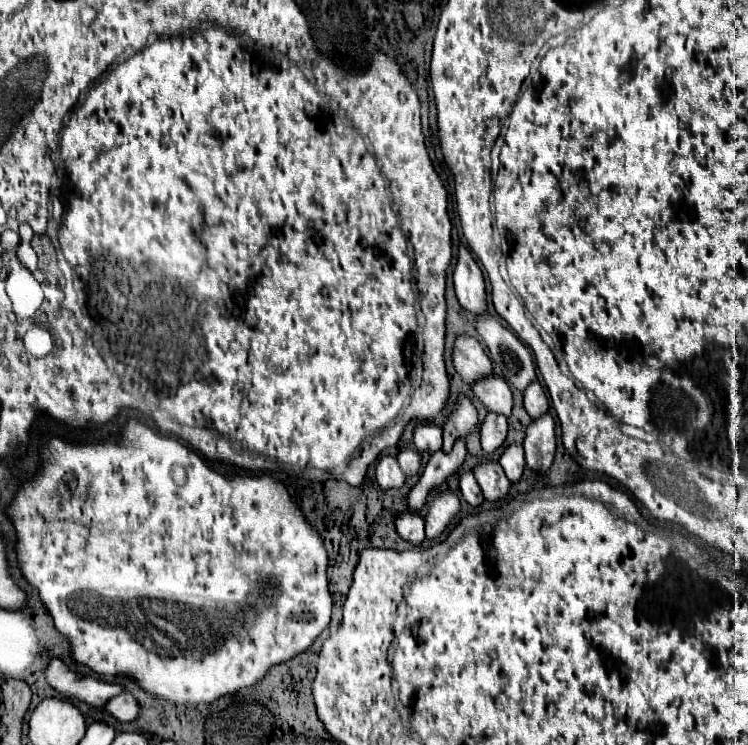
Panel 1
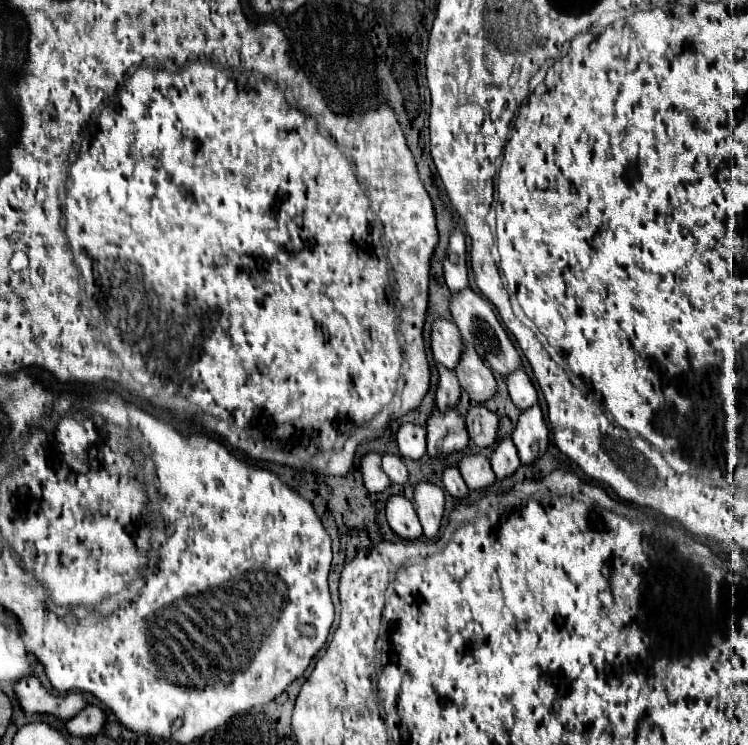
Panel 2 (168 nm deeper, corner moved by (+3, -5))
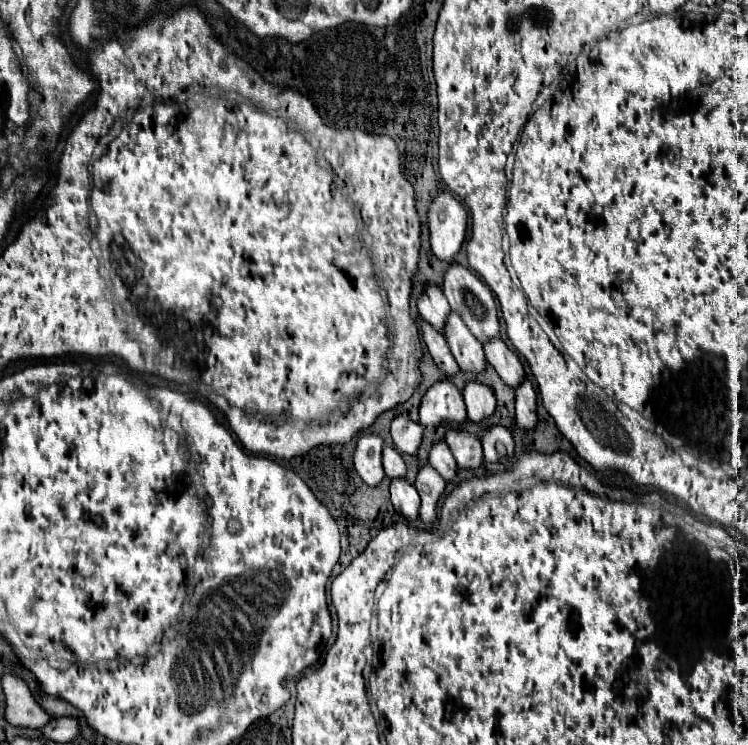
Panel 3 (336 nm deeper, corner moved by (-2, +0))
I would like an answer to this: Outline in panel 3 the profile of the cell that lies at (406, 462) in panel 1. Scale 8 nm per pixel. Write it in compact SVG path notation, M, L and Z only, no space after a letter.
M391 446L383 448L383 468L389 478L405 478L405 474L407 474L407 466L405 466L401 454Z

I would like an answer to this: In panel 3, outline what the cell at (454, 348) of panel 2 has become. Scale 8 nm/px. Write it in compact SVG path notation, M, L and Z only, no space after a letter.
M427 284L425 292L419 296L417 300L417 308L419 314L425 322L429 322L431 326L435 326L437 332L445 332L445 324L447 324L447 314L451 314L451 306L445 298L445 294L441 292L441 288Z

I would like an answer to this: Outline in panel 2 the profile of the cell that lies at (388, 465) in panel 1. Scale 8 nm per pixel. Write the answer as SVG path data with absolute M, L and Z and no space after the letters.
M366 453L360 461L360 471L362 471L362 479L364 479L364 487L370 493L378 493L384 491L390 485L388 475L382 471L382 461L378 453Z

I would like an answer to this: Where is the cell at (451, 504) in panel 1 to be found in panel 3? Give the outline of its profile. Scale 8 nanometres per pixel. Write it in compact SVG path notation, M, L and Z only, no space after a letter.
M425 464L419 470L417 480L415 480L415 488L421 496L421 512L419 514L425 524L431 524L437 520L437 502L443 496L445 486L447 486L445 480L441 478L441 474L433 466Z

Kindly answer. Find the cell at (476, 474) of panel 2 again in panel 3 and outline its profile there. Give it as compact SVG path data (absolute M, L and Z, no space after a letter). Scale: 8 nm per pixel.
M449 430L445 436L445 442L449 444L459 468L475 470L483 464L483 448L475 436L471 436L467 432Z

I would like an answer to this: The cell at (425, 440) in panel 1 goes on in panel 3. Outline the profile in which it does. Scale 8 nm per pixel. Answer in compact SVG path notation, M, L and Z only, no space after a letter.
M397 416L391 422L391 438L403 454L417 454L421 442L423 442L423 426L415 424L403 416Z

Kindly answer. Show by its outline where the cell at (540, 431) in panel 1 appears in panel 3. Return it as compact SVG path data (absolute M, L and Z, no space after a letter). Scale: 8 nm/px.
M525 380L515 390L515 414L517 414L517 426L523 432L531 432L537 424L537 394L531 384L531 380Z

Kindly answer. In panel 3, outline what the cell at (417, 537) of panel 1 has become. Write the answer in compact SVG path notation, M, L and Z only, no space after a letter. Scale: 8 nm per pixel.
M393 480L391 482L391 502L397 514L407 520L419 518L419 494L407 480Z

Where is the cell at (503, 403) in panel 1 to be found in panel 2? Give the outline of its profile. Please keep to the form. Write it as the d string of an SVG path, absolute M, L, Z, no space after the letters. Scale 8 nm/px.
M464 343L462 357L454 367L454 373L460 379L460 387L478 403L486 403L496 393L496 379L490 367L486 367L486 363L468 343Z

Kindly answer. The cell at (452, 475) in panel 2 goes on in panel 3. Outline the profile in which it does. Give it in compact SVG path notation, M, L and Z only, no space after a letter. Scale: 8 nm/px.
M437 442L429 452L429 464L447 480L455 480L457 476L457 462L445 442Z

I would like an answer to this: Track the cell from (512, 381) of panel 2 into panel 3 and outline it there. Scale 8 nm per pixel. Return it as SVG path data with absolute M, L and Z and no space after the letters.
M495 338L495 340L487 342L485 344L485 358L489 364L493 364L499 378L507 386L517 388L525 380L525 370L523 370L519 356L503 340Z

